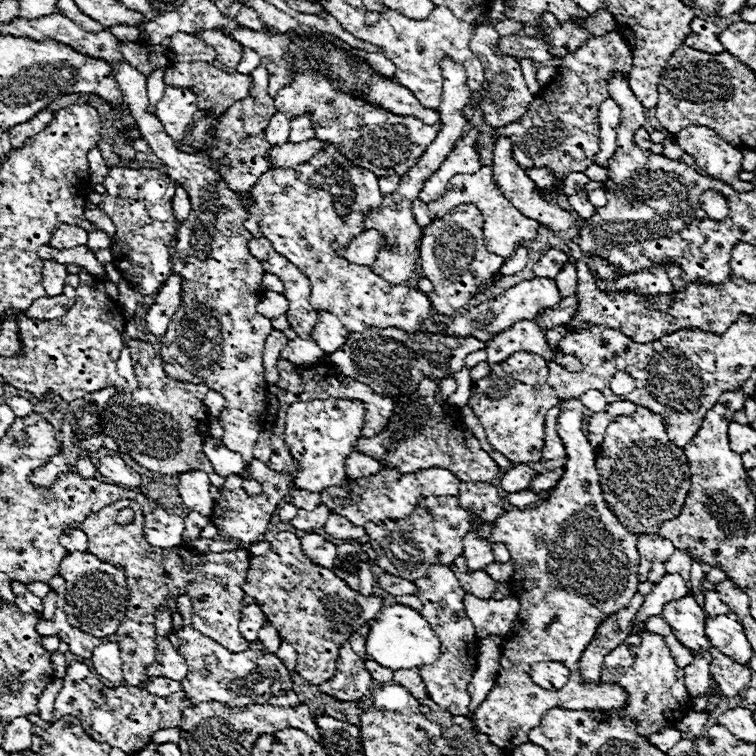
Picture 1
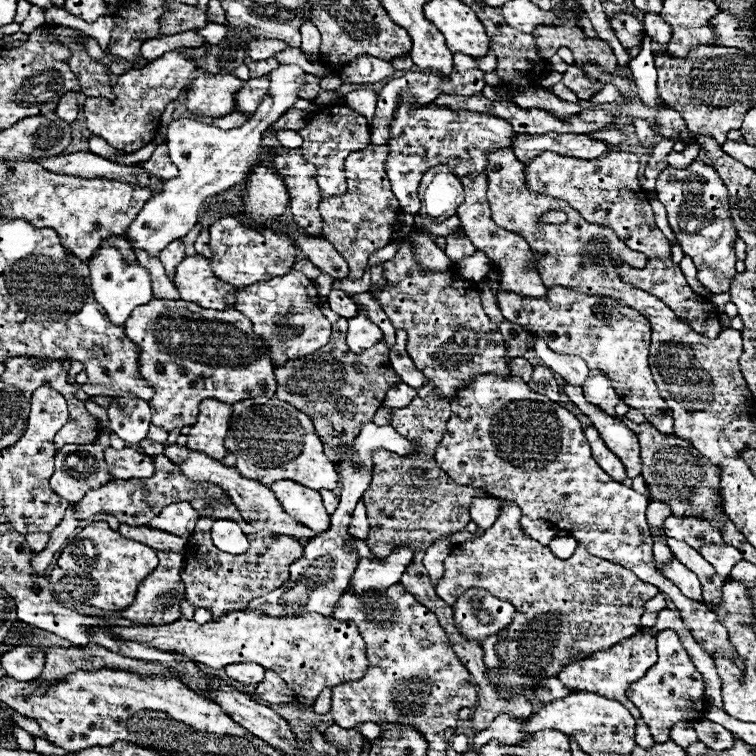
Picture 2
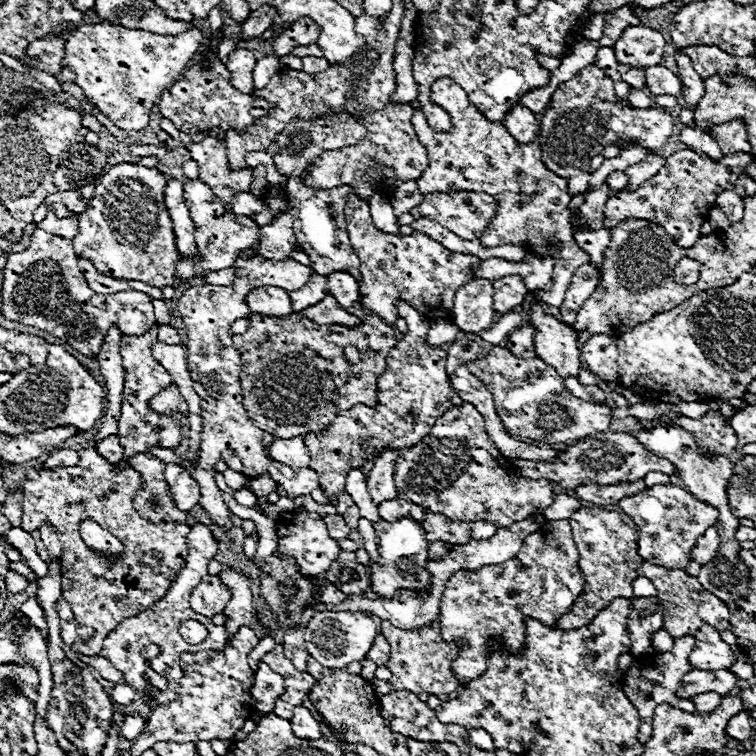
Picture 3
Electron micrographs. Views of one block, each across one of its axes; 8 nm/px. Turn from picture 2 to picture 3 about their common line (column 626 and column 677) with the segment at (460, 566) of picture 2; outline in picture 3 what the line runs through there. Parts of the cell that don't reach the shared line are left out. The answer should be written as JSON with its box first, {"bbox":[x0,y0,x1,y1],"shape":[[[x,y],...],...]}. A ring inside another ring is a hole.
{"bbox":[638,564,730,638],"shape":[[[642,564],[638,568],[638,576],[644,576],[648,578],[654,588],[658,590],[658,598],[662,600],[662,606],[664,606],[664,612],[666,612],[666,620],[664,620],[664,628],[674,636],[674,638],[680,638],[680,636],[690,636],[694,634],[702,624],[710,624],[714,628],[718,628],[718,632],[722,630],[728,630],[730,628],[730,610],[726,604],[722,604],[722,600],[718,600],[714,594],[706,592],[702,588],[702,584],[688,576],[686,572],[666,572],[666,568],[654,568],[654,564]]]}

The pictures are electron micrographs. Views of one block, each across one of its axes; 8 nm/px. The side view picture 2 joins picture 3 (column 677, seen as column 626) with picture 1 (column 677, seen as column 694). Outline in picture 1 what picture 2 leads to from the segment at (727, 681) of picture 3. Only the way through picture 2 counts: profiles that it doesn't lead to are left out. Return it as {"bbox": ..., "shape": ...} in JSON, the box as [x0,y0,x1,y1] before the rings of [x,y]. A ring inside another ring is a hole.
{"bbox":[598,632,690,736],"shape":[[[638,632],[628,636],[618,648],[614,648],[614,652],[610,652],[610,656],[606,656],[598,682],[620,684],[626,690],[626,704],[616,710],[620,716],[632,718],[638,724],[636,732],[642,736],[654,734],[660,728],[676,724],[690,708],[684,686],[684,670],[674,664],[670,650],[658,634]]]}

